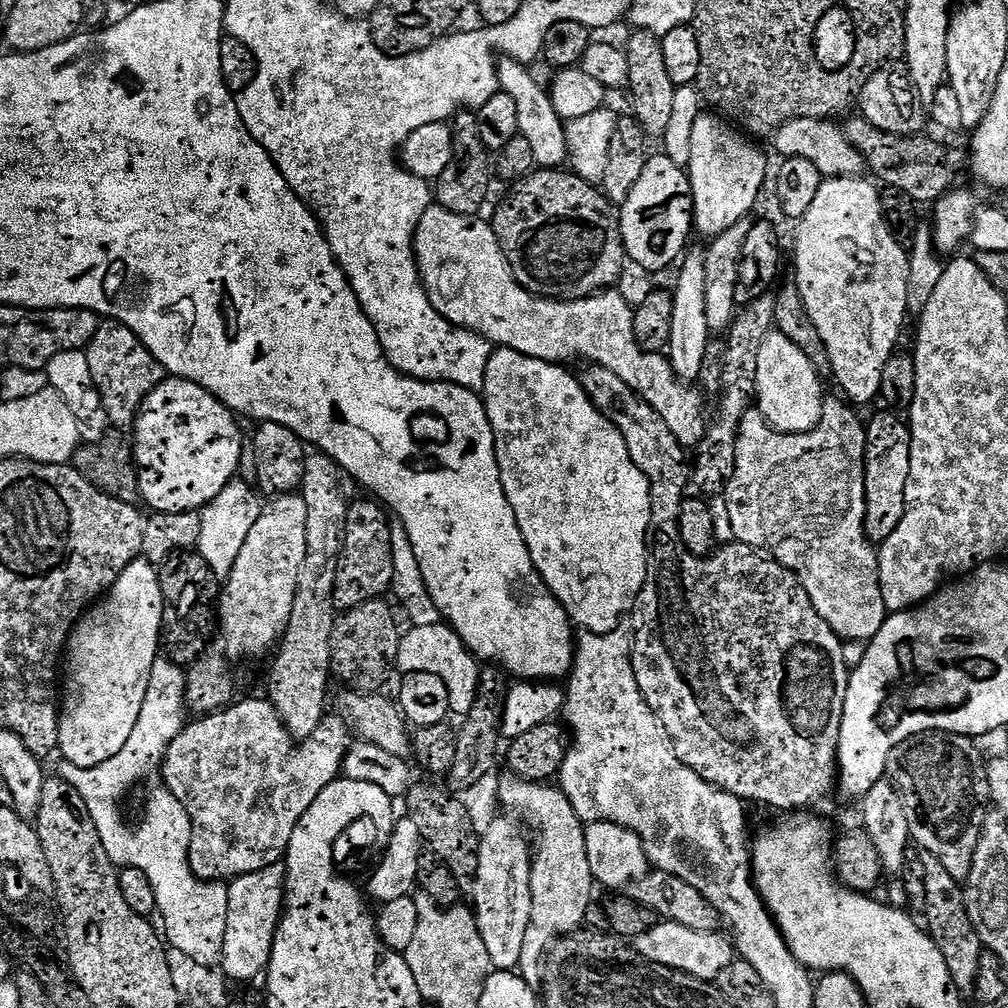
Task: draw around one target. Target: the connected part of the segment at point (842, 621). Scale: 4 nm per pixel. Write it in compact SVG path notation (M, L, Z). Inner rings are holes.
M825 399L822 418L818 426L809 432L778 432L768 425L763 414L758 410L749 410L740 423L740 434L736 437L736 465L734 478L730 482L726 495L723 497L730 510L730 526L732 535L741 544L749 544L751 548L767 554L771 559L779 562L782 567L789 568L800 579L801 586L806 590L814 610L829 624L841 641L844 642L870 642L882 630L884 621L890 613L882 598L880 585L880 557L868 535L864 532L864 519L866 518L866 478L864 477L864 455L868 445L868 434L865 421L856 417L857 409L849 406L843 399Z

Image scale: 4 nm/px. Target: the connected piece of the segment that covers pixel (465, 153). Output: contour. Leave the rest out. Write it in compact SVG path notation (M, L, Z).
M461 110L456 113L453 157L434 184L435 203L441 208L463 216L474 216L481 211L479 208L487 202L488 191L492 188L492 180L494 181L494 160L482 142L476 117L477 113L472 110Z

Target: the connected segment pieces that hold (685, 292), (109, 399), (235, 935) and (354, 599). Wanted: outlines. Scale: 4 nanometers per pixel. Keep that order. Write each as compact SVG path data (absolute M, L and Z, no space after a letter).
M689 251L679 265L680 277L672 292L674 298L674 326L670 330L670 342L666 349L668 361L678 379L696 382L704 368L704 359L708 356L710 333L706 322L706 262L705 253Z
M117 320L101 321L86 353L89 358L90 375L108 415L108 423L116 430L135 429L136 419L146 398L166 378L164 367L154 354L141 342L138 334Z
M281 862L238 876L227 885L228 917L220 967L229 981L235 983L252 980L267 971L270 954L273 952L273 940L287 899L286 876L287 865Z
M375 498L353 499L348 506L344 545L336 571L334 598L337 609L347 610L362 606L362 602L379 600L392 586L394 578L394 554L392 553L392 526L390 512Z

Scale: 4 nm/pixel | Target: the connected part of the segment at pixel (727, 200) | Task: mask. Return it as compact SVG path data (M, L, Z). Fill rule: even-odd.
M701 114L698 122L694 122L690 162L686 166L688 180L692 184L694 228L706 238L718 236L745 219L755 206L768 176L767 158L760 153L758 145L751 144L756 142L723 115L711 115Z

